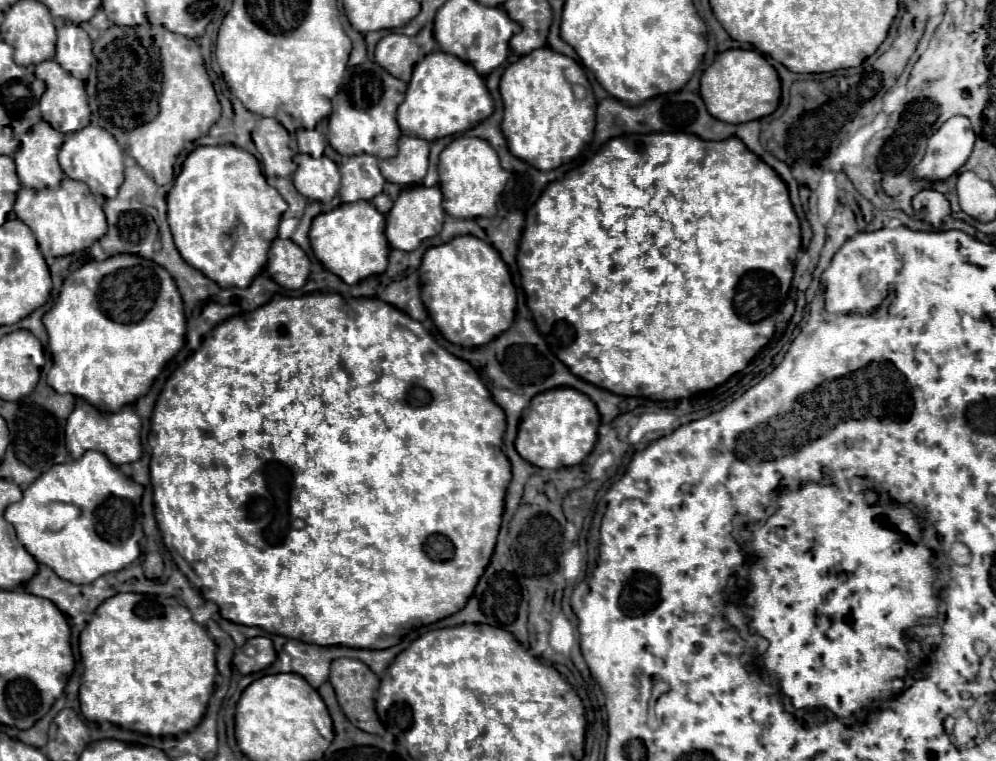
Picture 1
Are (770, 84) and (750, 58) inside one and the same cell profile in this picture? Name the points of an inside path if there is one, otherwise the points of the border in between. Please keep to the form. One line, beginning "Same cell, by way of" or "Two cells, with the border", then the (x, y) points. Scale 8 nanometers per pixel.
Same cell, by way of (765, 67)

